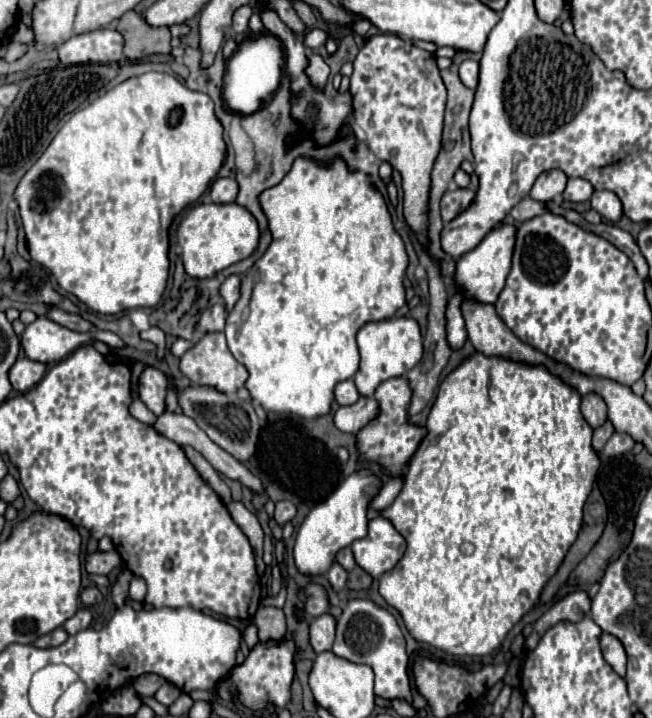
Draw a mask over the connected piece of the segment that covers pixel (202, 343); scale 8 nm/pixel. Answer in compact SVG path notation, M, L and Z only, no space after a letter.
M213 332L213 334L201 336L199 342L181 356L179 368L181 368L181 372L183 372L193 384L211 386L211 388L215 388L215 390L219 390L219 392L223 392L223 394L237 394L237 390L239 390L239 388L245 384L245 380L249 378L247 368L241 366L241 364L233 358L233 354L229 352L223 332Z

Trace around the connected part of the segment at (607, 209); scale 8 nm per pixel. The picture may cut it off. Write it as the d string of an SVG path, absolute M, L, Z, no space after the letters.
M599 190L599 192L593 192L593 196L591 196L591 206L603 216L603 218L607 218L607 220L611 220L611 222L615 222L615 220L619 220L621 218L621 202L619 202L619 198L613 194L613 192L609 192L609 190Z

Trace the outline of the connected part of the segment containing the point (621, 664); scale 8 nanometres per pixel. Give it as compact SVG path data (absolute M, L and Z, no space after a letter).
M601 634L601 636L599 636L599 644L601 644L603 658L607 660L607 664L609 664L619 676L625 676L627 656L625 656L623 644L621 644L615 636L611 636L611 634Z

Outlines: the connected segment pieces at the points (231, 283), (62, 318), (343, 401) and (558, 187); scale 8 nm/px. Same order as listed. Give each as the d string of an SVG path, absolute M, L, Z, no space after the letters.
M227 276L225 278L225 282L221 284L221 288L219 288L219 294L221 294L221 298L223 298L223 302L225 302L225 308L227 308L227 312L231 312L233 308L235 308L235 304L237 304L237 300L239 300L239 284L241 284L241 280L239 280L239 276Z
M53 308L49 312L49 318L65 328L71 328L71 330L77 330L77 332L89 332L93 328L93 324L85 318L81 318L79 314L69 314L69 312L63 312L59 308Z
M343 380L341 384L337 384L335 388L335 402L341 404L341 406L347 406L347 404L355 404L359 400L359 392L353 384L353 380Z
M561 170L543 172L531 188L531 198L539 202L557 200L557 196L565 190L565 182L567 182L567 176Z

